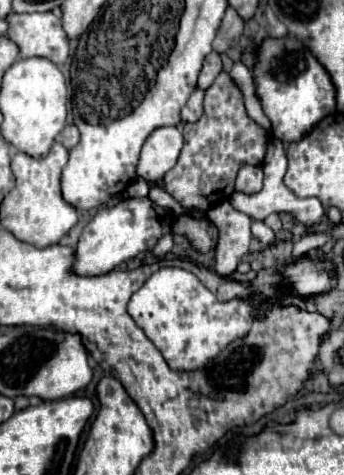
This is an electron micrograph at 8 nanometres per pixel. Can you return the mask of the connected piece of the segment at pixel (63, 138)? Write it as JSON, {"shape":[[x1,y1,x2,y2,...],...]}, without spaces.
{"shape":[[74,125,64,127,64,131,60,131,60,133,58,133,56,141,58,141,58,143,62,143,66,149,72,149,72,147,78,143,78,129,76,129]]}

